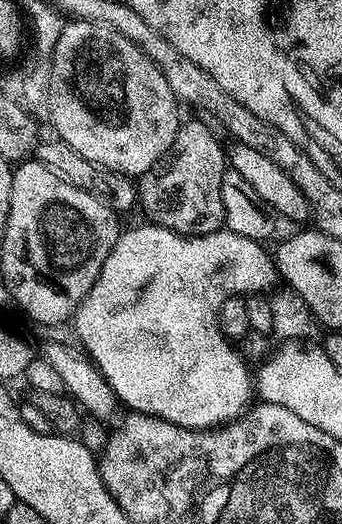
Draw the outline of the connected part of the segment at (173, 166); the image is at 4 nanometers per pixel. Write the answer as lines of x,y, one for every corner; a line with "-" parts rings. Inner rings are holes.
185,120
166,155
162,155
154,167
147,169
138,178
138,209
148,216
145,218
151,224
160,225
182,237
204,237
208,233
217,232
224,225
222,175
226,172
226,153
222,145
220,149
219,139
203,125
203,120
200,121

